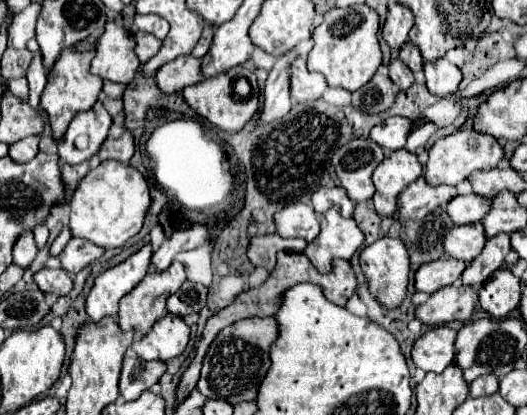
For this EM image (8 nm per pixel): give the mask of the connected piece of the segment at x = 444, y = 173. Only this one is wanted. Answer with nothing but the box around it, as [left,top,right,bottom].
[425,131,503,185]

